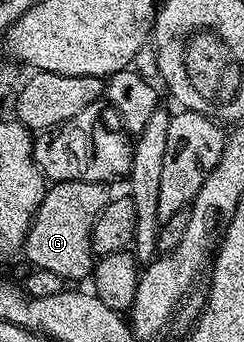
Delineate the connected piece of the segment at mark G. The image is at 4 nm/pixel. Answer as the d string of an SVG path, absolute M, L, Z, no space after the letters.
M55 181L47 188L34 221L30 224L24 246L24 257L31 261L29 264L33 268L53 271L66 283L82 283L78 281L84 280L85 277L87 280L93 274L96 254L92 247L92 227L112 196L111 190L106 189L109 188L100 181Z

